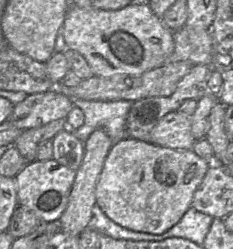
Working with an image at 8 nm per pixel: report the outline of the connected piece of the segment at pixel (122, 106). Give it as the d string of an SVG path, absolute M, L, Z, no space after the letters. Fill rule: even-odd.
M70 98L84 115L84 124L72 133L83 143L96 129L102 129L115 144L126 137L126 118L134 101L99 101Z

